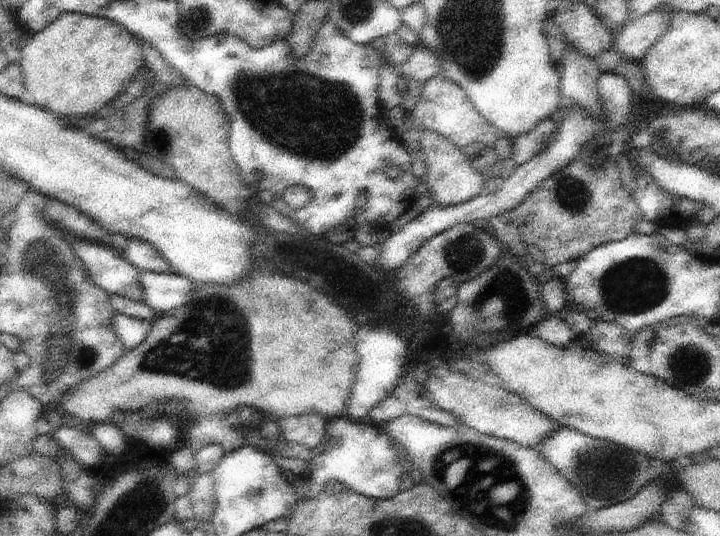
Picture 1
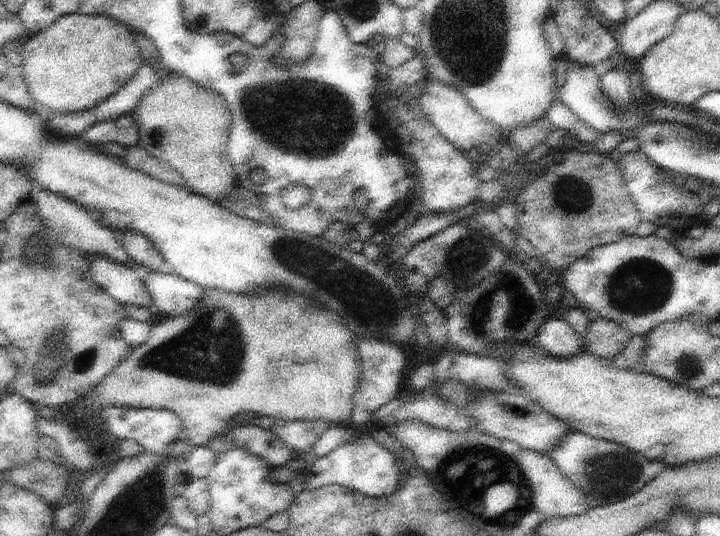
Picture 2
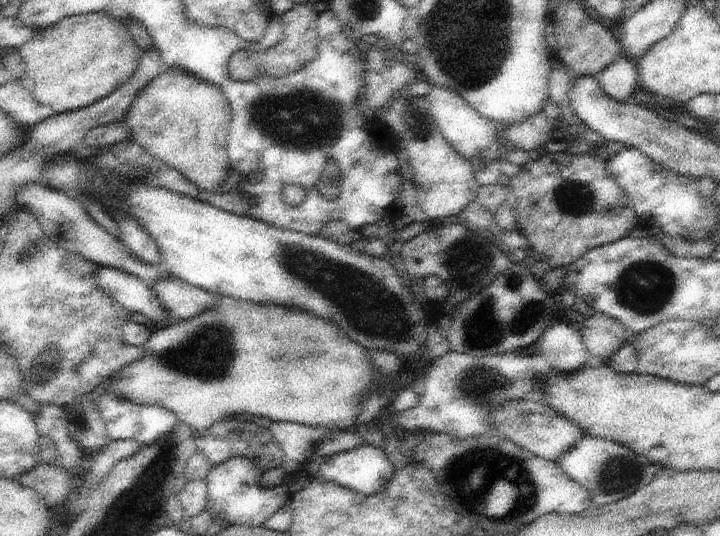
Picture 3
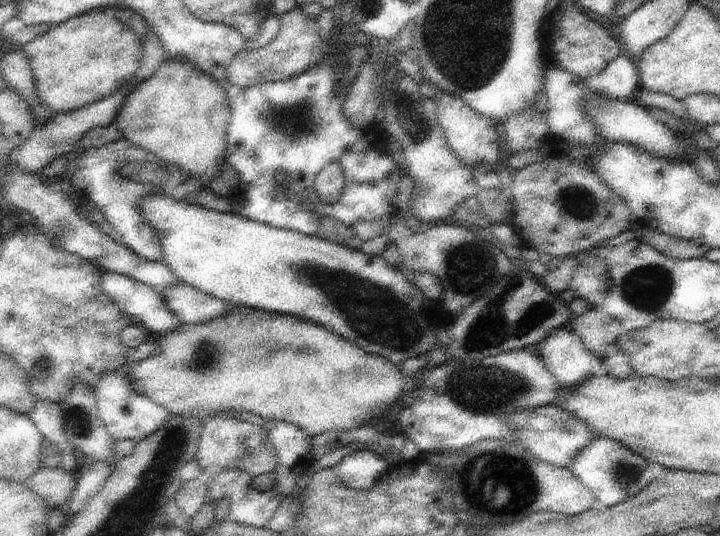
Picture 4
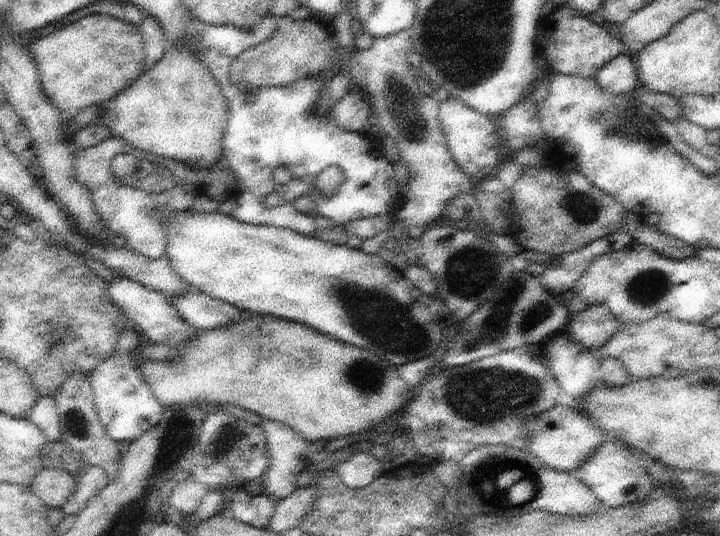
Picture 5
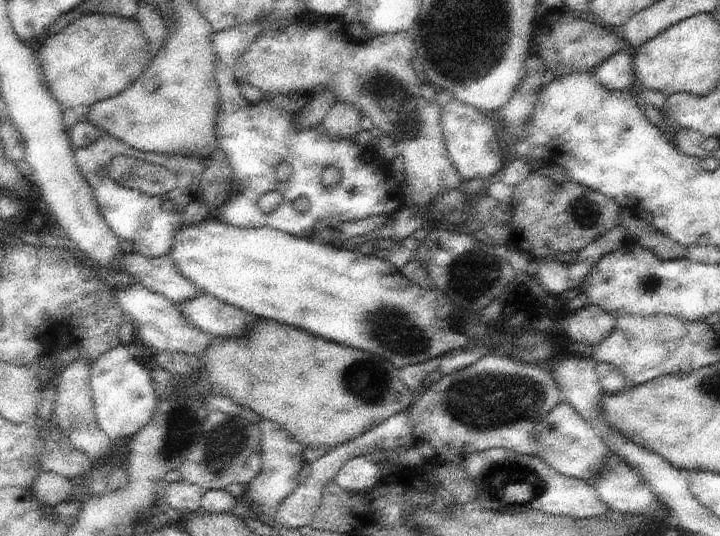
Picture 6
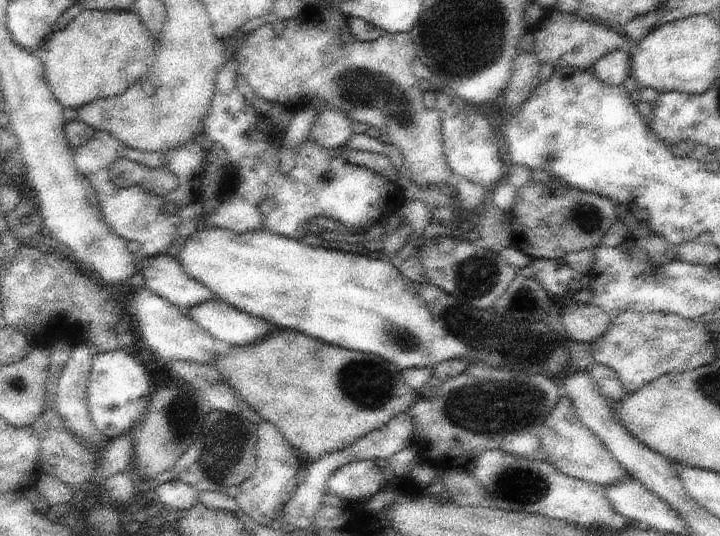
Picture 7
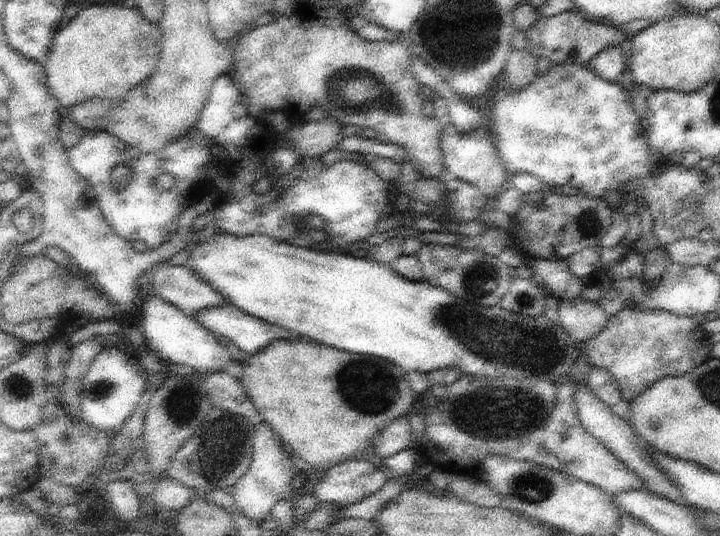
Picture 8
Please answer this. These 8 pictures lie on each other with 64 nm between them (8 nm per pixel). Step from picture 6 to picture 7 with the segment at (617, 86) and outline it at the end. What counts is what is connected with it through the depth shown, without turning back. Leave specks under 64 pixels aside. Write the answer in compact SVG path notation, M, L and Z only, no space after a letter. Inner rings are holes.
M625 49L608 52L591 69L602 82L614 86L623 86L624 81L632 76L630 51Z

